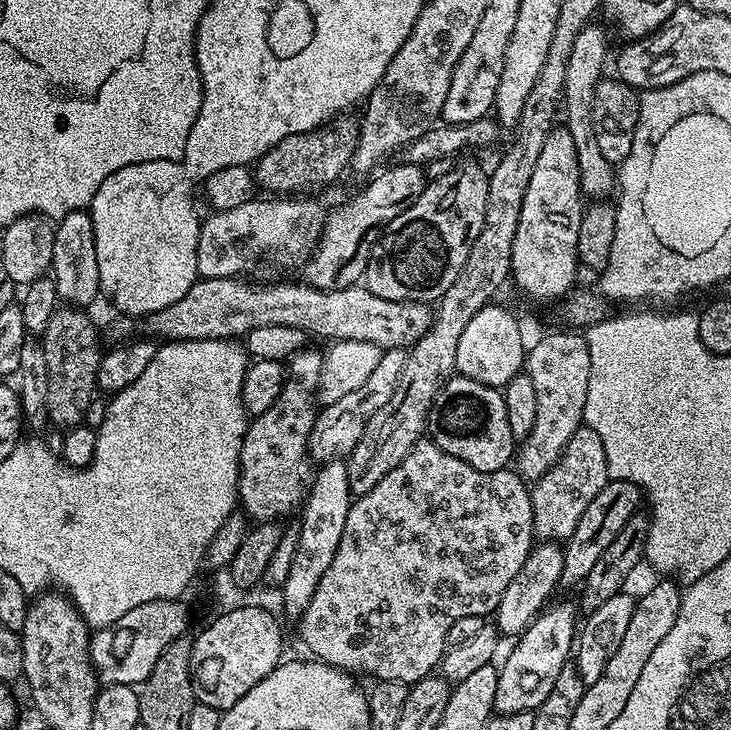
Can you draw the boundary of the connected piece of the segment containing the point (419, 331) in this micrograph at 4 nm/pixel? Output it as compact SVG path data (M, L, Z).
M230 276L197 279L196 284L190 286L178 302L174 302L174 306L166 306L166 310L158 310L146 317L147 335L152 338L161 336L159 339L164 342L230 340L247 337L248 332L258 326L290 326L302 330L309 337L321 336L327 342L357 340L374 342L382 350L407 349L423 341L434 319L433 309L428 304L420 304L416 300L390 302L386 298L378 298L378 294L359 283L342 290L324 292L307 282L255 288L242 281Z

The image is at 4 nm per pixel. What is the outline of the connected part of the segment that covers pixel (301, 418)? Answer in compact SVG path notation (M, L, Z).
M305 346L289 356L286 361L284 385L270 410L255 417L249 423L242 450L239 452L239 480L237 482L237 497L242 509L250 518L258 522L272 522L281 519L292 510L297 511L307 499L311 484L315 480L315 467L308 455L308 439L318 413L318 393L320 390L320 375L324 365L324 352L315 352L311 346Z

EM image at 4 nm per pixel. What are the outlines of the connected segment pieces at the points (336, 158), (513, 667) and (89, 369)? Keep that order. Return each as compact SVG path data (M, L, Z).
M336 118L312 132L282 138L282 142L255 161L255 183L268 194L304 194L307 188L324 188L334 183L344 171L349 171L360 137L359 123L344 119L348 118Z
M564 600L561 604L552 602L545 607L539 616L535 616L531 624L520 633L516 644L508 652L508 657L498 668L498 691L494 693L494 709L497 713L505 712L531 712L542 706L550 695L550 690L562 673L564 667L569 663L574 652L574 641L578 636L578 608L575 603Z
M76 306L57 307L48 326L46 326L46 330L40 336L40 343L48 367L48 422L63 431L76 428L77 425L84 423L86 409L92 399L95 399L98 390L102 347L100 348L98 344L98 334L93 322L83 312L85 312L83 309Z

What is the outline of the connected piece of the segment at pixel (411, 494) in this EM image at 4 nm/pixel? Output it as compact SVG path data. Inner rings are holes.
M421 439L410 454L374 490L365 496L355 497L352 508L346 514L346 526L342 530L342 542L338 542L338 554L334 554L334 562L330 562L330 570L322 574L322 582L318 582L318 590L314 590L314 598L310 598L310 606L298 617L300 636L315 659L340 668L349 674L365 672L373 676L373 681L401 680L403 684L414 685L422 678L433 675L444 659L450 626L458 622L458 618L467 616L483 616L495 613L502 594L506 594L506 586L514 582L514 574L522 570L528 553L534 547L534 510L529 485L520 477L520 473L508 468L500 468L496 472L479 472L466 462L446 454L432 443L431 439Z

